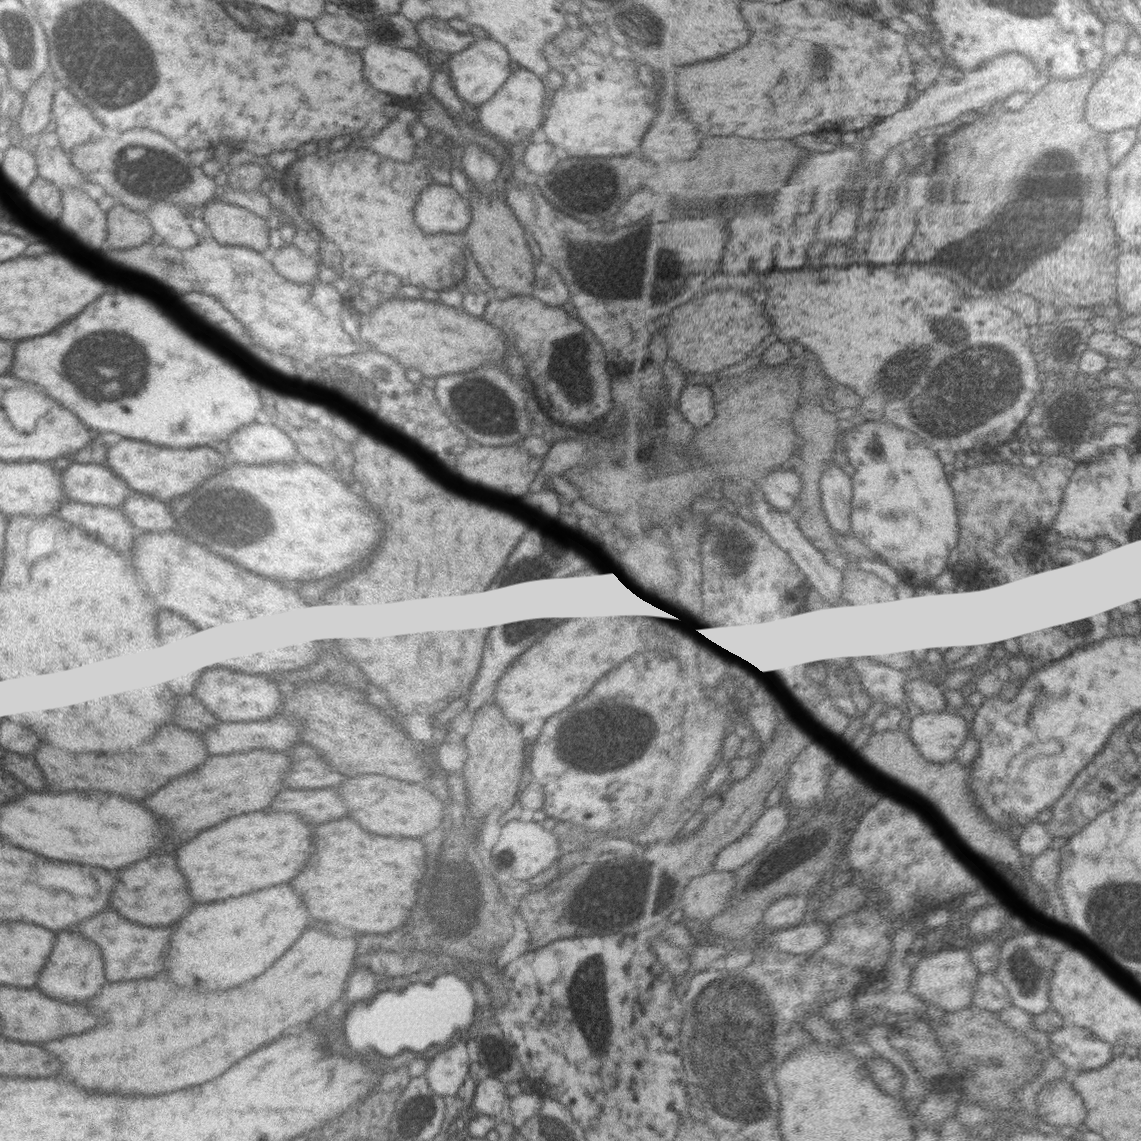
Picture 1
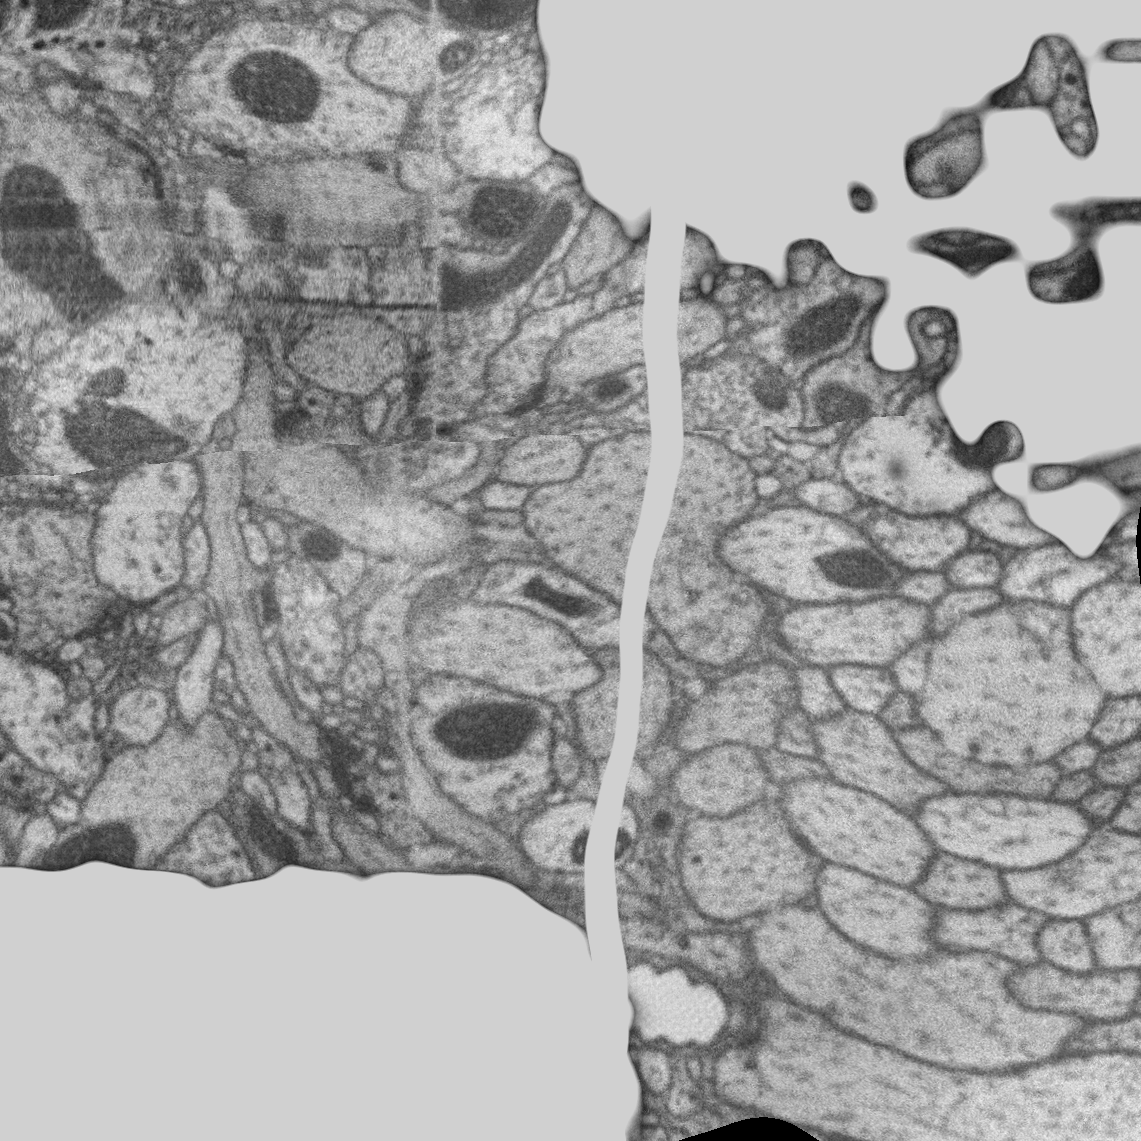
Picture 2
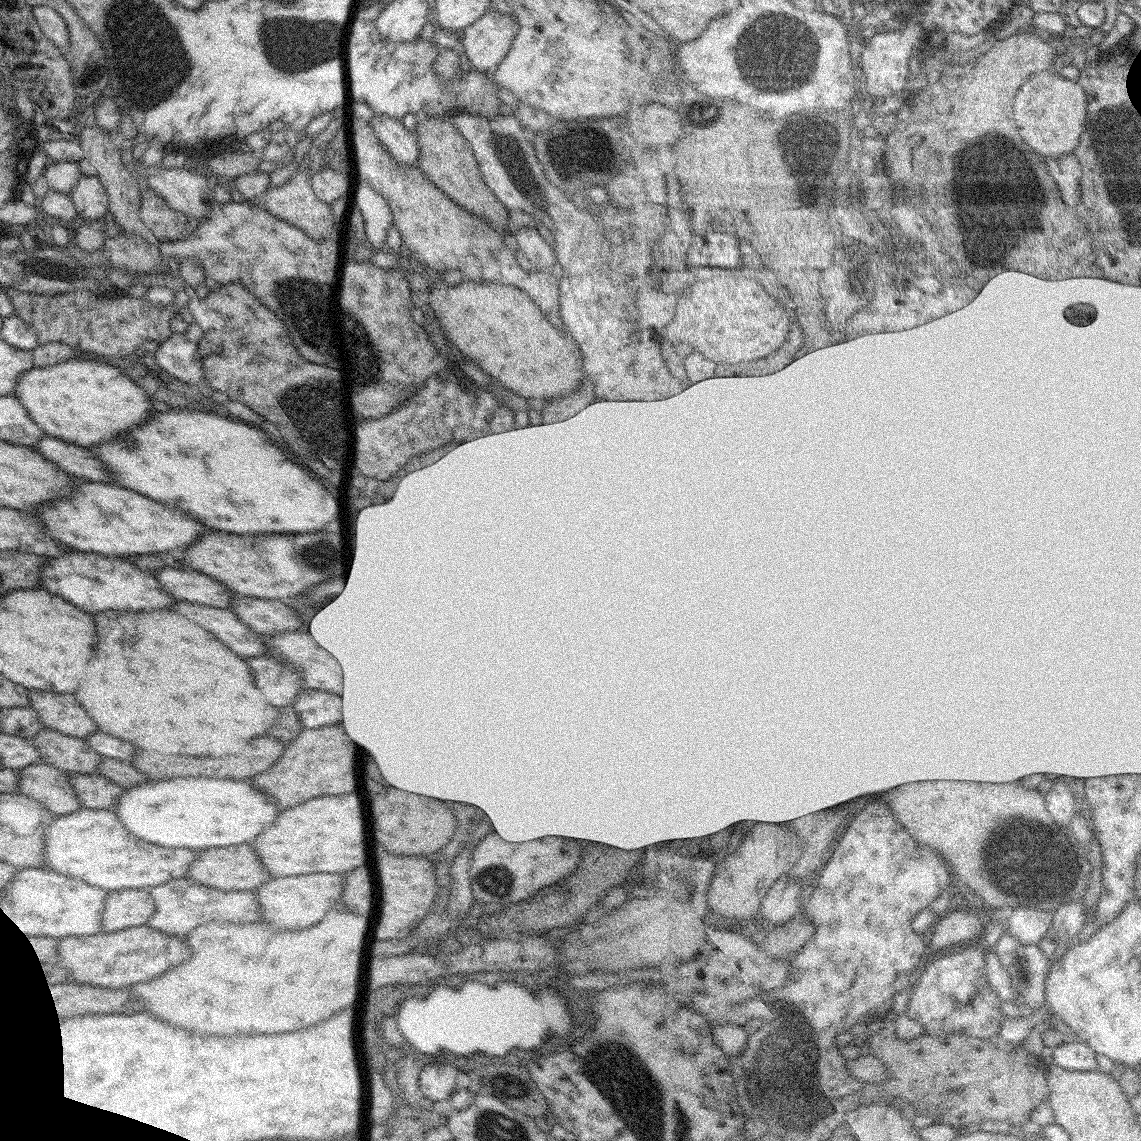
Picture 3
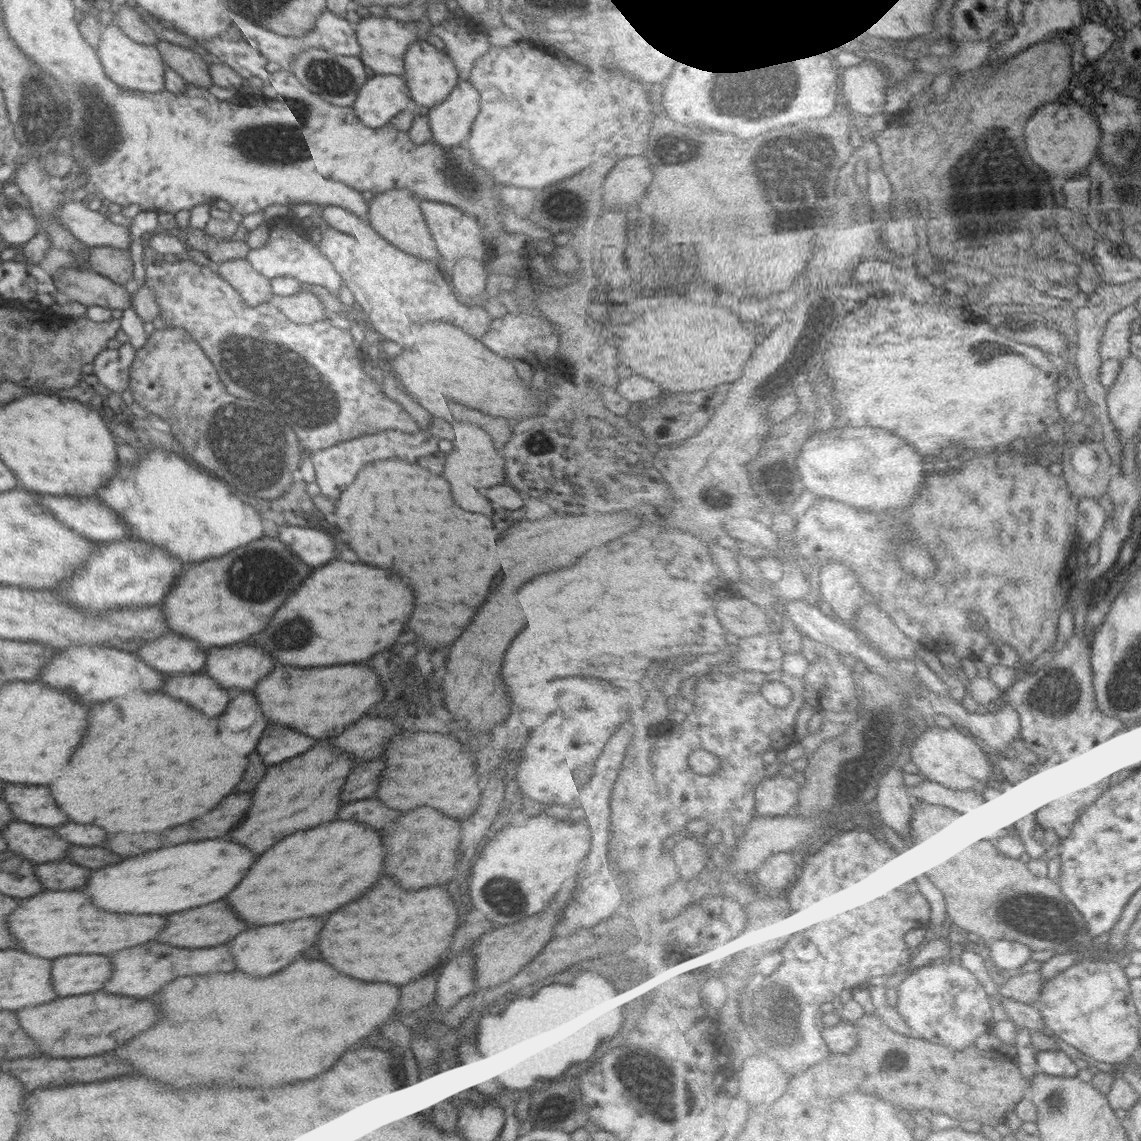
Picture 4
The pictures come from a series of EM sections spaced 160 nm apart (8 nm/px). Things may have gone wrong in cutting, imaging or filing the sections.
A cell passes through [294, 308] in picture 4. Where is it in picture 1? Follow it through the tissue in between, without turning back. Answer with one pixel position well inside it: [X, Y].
[299, 269]

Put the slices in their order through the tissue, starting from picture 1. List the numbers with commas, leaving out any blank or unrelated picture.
1, 2, 3, 4

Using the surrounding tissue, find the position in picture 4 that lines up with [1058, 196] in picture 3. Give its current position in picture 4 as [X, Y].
[1063, 201]

